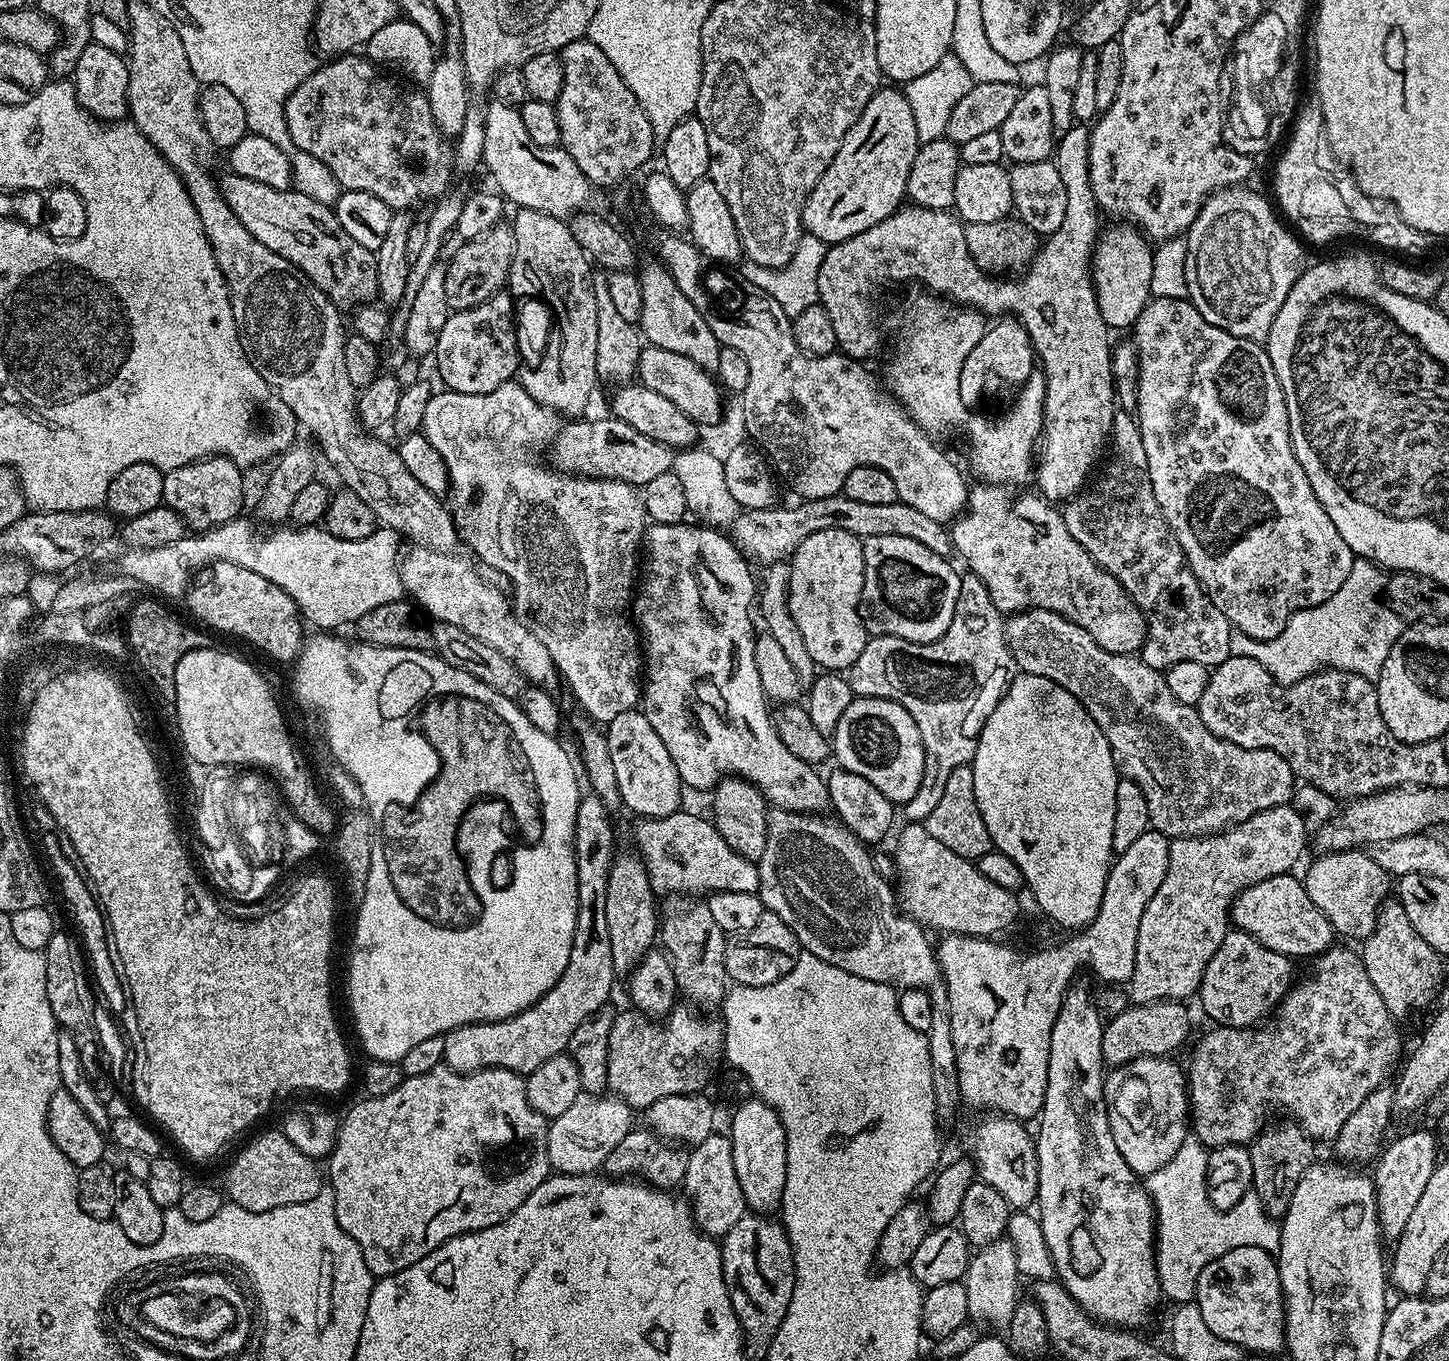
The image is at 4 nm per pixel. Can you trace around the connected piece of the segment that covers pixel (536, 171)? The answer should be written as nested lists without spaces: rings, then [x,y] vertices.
[[[489,99],[487,103],[488,108],[483,109],[486,142],[484,143],[482,164],[483,167],[488,167],[493,182],[497,184],[495,187],[498,189],[499,195],[509,205],[516,204],[517,209],[542,210],[546,214],[563,221],[575,216],[577,212],[585,211],[591,205],[588,203],[592,200],[594,185],[588,181],[586,174],[582,174],[582,170],[578,170],[578,162],[574,162],[574,158],[570,158],[570,154],[564,148],[537,146],[531,140],[526,126],[522,122],[519,108],[511,108],[493,99]]]

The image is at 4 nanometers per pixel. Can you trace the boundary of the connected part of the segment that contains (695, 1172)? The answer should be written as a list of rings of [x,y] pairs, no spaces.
[[[714,1134],[702,1142],[691,1145],[682,1192],[690,1201],[692,1217],[696,1219],[696,1225],[700,1227],[700,1231],[710,1237],[724,1237],[730,1230],[730,1226],[734,1226],[738,1218],[745,1216],[748,1203],[734,1168],[731,1135]]]

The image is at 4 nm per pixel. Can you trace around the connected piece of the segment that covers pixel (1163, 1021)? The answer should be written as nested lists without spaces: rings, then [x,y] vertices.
[[[1155,1000],[1149,1004],[1132,1004],[1115,1013],[1104,1026],[1102,1054],[1105,1065],[1119,1066],[1137,1060],[1139,1056],[1168,1056],[1184,1044],[1192,1020],[1179,1000]]]

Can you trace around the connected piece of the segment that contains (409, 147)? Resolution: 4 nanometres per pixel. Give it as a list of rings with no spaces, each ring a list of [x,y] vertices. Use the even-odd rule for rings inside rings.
[[[341,54],[331,62],[328,62],[325,68],[317,67],[313,71],[312,76],[306,78],[306,82],[302,82],[292,91],[290,98],[286,102],[284,107],[286,130],[292,139],[292,148],[295,151],[305,152],[314,158],[318,158],[318,162],[322,162],[328,167],[330,174],[334,174],[334,178],[340,184],[341,189],[350,192],[366,190],[366,194],[374,194],[378,198],[382,198],[382,202],[386,202],[386,206],[390,206],[394,210],[412,210],[415,209],[415,204],[420,204],[423,200],[428,200],[427,202],[435,201],[449,191],[448,179],[452,176],[451,170],[448,169],[448,160],[450,164],[450,148],[449,145],[448,148],[444,145],[447,144],[445,137],[441,136],[438,126],[434,122],[434,114],[430,114],[430,102],[427,95],[420,90],[412,90],[416,92],[403,92],[394,81],[387,80],[383,74],[385,75],[377,65],[360,54]]]

